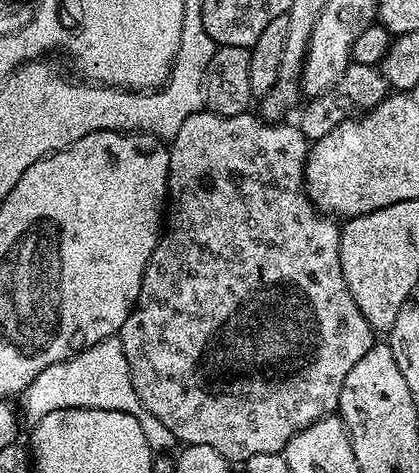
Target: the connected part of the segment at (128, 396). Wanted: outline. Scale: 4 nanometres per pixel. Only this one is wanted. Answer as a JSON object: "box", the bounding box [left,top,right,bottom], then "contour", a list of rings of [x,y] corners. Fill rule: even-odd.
{"box":[21,335,177,450],"contour":[[[118,335],[105,338],[84,352],[77,352],[69,359],[62,360],[60,364],[51,364],[45,370],[41,370],[37,374],[37,378],[33,378],[31,384],[21,393],[21,399],[23,399],[24,412],[22,415],[25,420],[25,415],[27,415],[28,425],[31,426],[34,426],[38,420],[45,418],[45,414],[49,414],[53,410],[65,410],[66,408],[121,410],[125,414],[133,414],[133,418],[137,418],[137,422],[141,422],[141,430],[145,430],[145,438],[152,450],[171,447],[174,449],[177,444],[171,431],[162,422],[157,422],[157,418],[153,418],[153,414],[149,414],[149,410],[145,410],[141,398],[137,398],[137,390],[133,390],[133,382],[129,374],[129,362],[125,362],[125,350],[121,346]]]}

